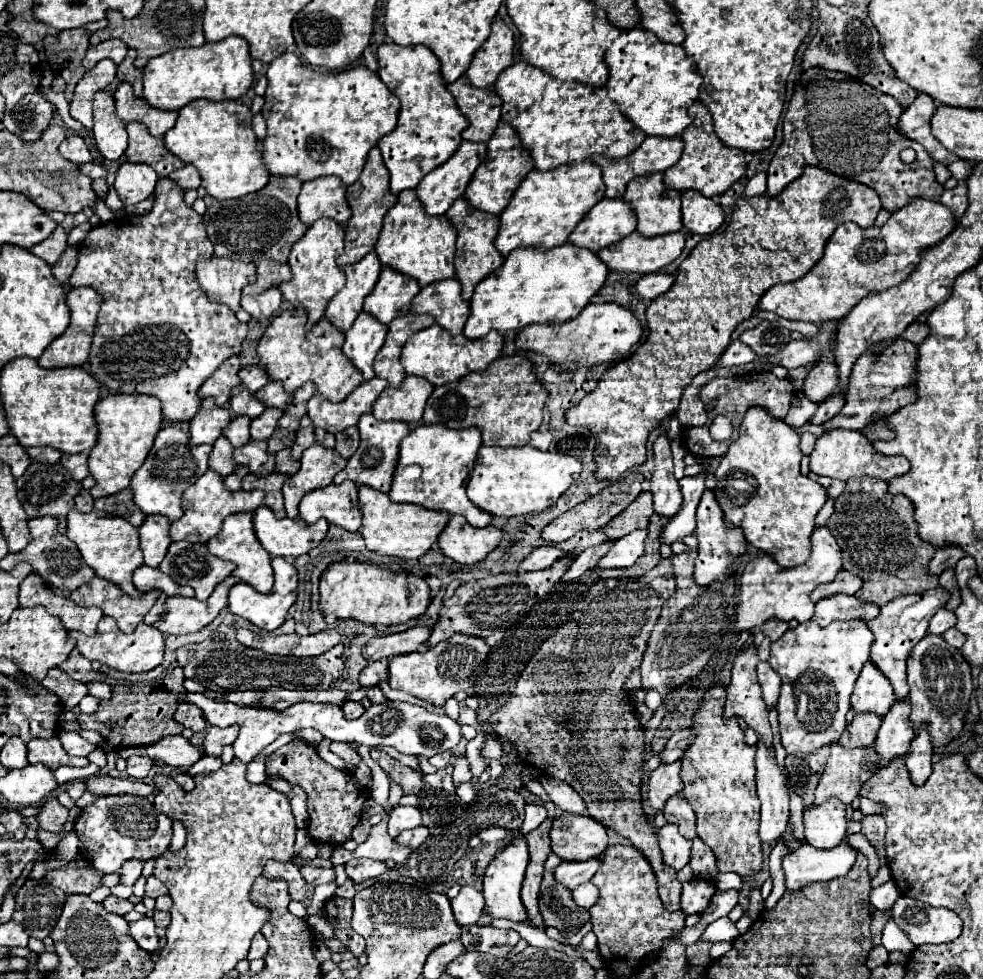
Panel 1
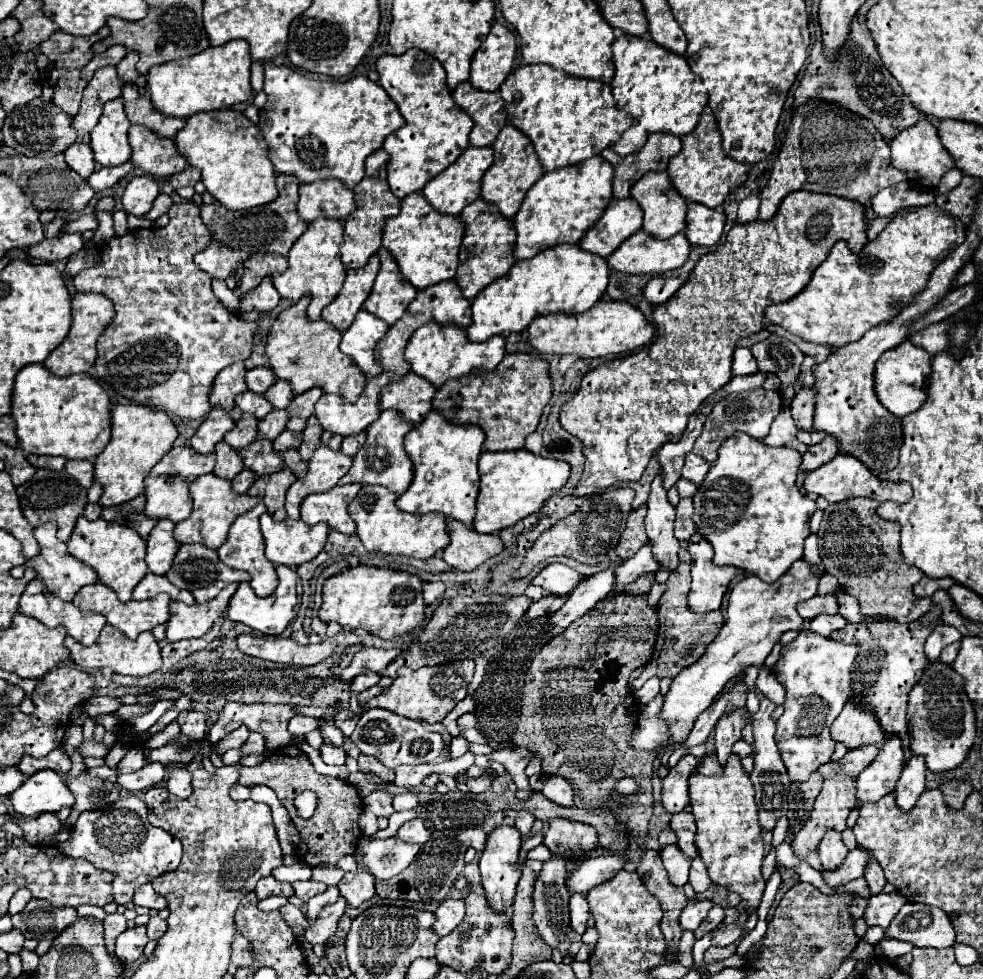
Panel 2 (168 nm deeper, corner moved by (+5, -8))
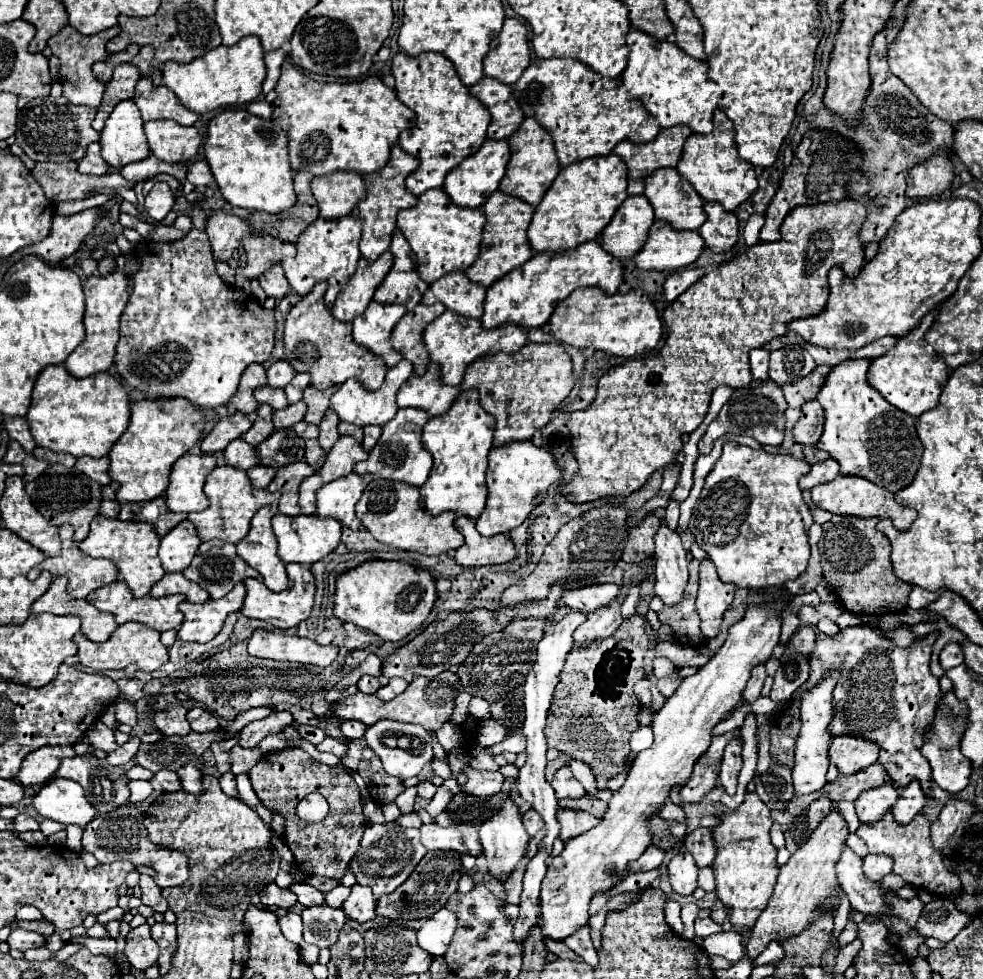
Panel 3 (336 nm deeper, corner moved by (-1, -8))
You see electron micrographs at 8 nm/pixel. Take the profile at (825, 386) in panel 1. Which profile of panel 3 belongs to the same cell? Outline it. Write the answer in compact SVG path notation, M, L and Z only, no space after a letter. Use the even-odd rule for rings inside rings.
M812 400L802 406L802 416L794 426L794 442L808 446L816 444L818 438L822 436L822 426L824 426L824 410L820 402Z

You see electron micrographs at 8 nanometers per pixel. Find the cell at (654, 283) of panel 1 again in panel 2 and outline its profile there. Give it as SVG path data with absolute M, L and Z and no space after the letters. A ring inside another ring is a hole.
M654 276L646 288L644 288L644 298L650 304L664 304L668 302L668 298L672 298L676 294L676 290L684 284L684 278L676 278L676 276Z

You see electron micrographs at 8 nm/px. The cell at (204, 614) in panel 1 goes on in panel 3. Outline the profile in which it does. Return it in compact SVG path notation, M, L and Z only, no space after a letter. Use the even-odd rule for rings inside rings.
M236 584L232 592L220 600L208 600L204 604L182 602L180 612L184 614L184 624L178 630L178 638L184 642L210 642L222 630L226 616L242 608L244 596L244 584Z

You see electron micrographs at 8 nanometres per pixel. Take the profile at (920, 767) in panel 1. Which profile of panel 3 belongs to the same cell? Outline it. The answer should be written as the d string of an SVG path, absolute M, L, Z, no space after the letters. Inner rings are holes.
M914 780L906 788L900 790L898 802L892 806L892 816L898 824L908 824L908 822L912 822L912 818L916 814L922 812L924 804L926 804L926 796L920 788L920 782Z

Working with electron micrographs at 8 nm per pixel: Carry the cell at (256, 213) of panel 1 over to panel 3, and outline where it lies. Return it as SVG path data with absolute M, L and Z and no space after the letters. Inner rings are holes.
M298 172L294 178L294 190L298 194L298 202L280 214L254 212L250 218L250 226L256 232L272 234L286 242L296 242L298 236L318 218L318 204L310 192L312 174Z

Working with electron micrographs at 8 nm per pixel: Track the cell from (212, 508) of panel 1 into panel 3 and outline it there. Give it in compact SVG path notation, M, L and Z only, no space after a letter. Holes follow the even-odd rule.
M222 464L222 466L216 466L210 476L206 478L206 484L204 484L204 492L210 500L210 506L202 512L194 512L194 514L188 514L188 520L196 524L196 530L198 530L198 536L202 540L214 540L214 538L220 538L224 542L240 542L246 534L248 534L248 528L250 528L250 520L252 516L266 504L272 504L274 500L278 500L278 494L272 494L268 490L258 490L252 486L248 474L244 470L238 470L238 468L232 468L228 464Z

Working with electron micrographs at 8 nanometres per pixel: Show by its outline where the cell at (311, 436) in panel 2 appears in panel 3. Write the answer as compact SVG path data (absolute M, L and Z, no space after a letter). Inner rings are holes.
M328 408L326 414L324 414L324 418L322 418L322 422L320 422L320 436L318 436L318 442L324 448L324 452L330 452L330 448L340 438L340 434L338 434L338 422L340 420L334 414L334 410Z

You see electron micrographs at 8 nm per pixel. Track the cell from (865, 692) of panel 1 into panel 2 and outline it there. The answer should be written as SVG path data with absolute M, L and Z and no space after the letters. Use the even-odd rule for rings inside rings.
M852 698L844 704L844 710L834 720L830 734L834 740L844 742L846 748L858 748L864 744L882 744L884 730L874 716L876 714L872 714L872 710L860 706Z

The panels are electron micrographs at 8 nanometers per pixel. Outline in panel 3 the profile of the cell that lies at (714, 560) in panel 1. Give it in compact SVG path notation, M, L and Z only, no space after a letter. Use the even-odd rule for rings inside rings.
M708 558L700 564L700 590L696 598L696 610L700 614L700 630L704 638L716 638L720 632L722 616L734 600L736 588L732 584L720 582L714 564Z

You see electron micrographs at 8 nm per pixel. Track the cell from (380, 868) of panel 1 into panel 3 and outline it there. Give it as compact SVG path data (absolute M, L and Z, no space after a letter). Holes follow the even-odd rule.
M352 886L352 894L348 896L348 900L344 902L342 910L346 912L346 916L350 920L356 920L360 924L372 920L376 916L376 902L374 902L374 896L372 896L372 890L368 890L366 886Z

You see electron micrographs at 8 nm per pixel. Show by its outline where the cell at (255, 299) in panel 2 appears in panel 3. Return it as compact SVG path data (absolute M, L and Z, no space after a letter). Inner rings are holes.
M274 264L270 270L266 270L260 278L260 286L264 288L264 292L268 296L274 296L276 300L284 298L286 292L288 292L288 282L286 282L286 276L284 276L284 270L282 270L282 264Z

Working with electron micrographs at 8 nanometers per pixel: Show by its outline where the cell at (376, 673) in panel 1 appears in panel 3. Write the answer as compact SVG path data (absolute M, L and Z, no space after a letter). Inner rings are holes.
M362 676L358 682L358 690L364 694L376 694L380 688L384 688L390 680L386 676Z

